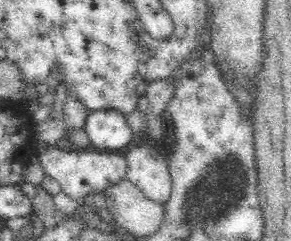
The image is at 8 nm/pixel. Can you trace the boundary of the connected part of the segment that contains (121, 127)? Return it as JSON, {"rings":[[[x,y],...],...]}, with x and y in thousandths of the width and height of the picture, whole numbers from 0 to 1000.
{"rings":[[[395,452],[302,465],[282,535],[299,548],[313,602],[344,627],[436,606],[460,564],[433,481]]]}

